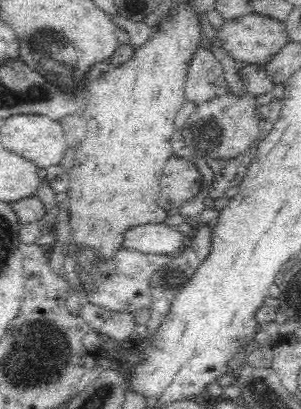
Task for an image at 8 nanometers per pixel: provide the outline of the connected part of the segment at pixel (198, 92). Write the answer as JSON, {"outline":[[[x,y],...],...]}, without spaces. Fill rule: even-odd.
{"outline":[[[198,46],[189,62],[185,80],[185,99],[196,106],[227,92],[225,72],[211,50]]]}

